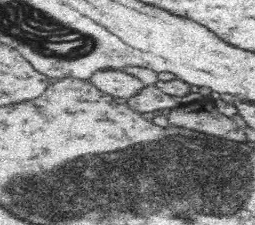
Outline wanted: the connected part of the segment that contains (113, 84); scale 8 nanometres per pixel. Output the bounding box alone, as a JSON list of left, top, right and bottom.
[90,69,147,100]

